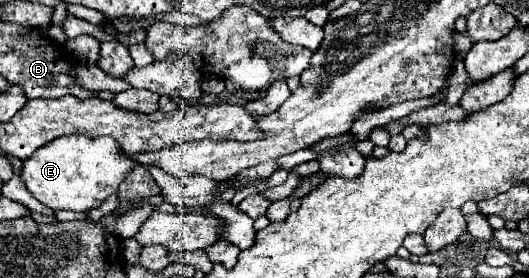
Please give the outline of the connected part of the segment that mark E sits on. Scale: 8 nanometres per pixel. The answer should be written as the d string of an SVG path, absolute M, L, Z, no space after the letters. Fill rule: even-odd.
M61 136L39 148L23 162L21 178L29 192L49 208L87 212L115 194L117 186L135 166L137 162L125 154L111 136Z

